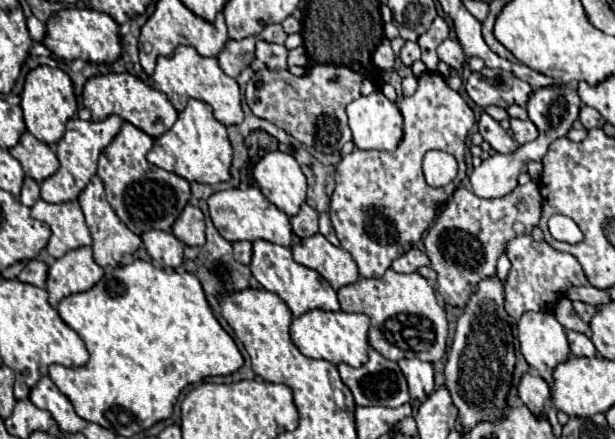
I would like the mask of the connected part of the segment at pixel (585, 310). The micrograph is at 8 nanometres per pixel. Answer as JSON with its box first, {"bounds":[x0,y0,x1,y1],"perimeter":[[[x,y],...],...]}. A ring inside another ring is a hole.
{"bounds":[574,302,596,322],"perimeter":[[[574,302],[574,310],[578,312],[578,316],[580,316],[584,322],[590,322],[592,316],[596,314],[596,308],[590,306],[590,304],[584,304],[584,302]]]}

